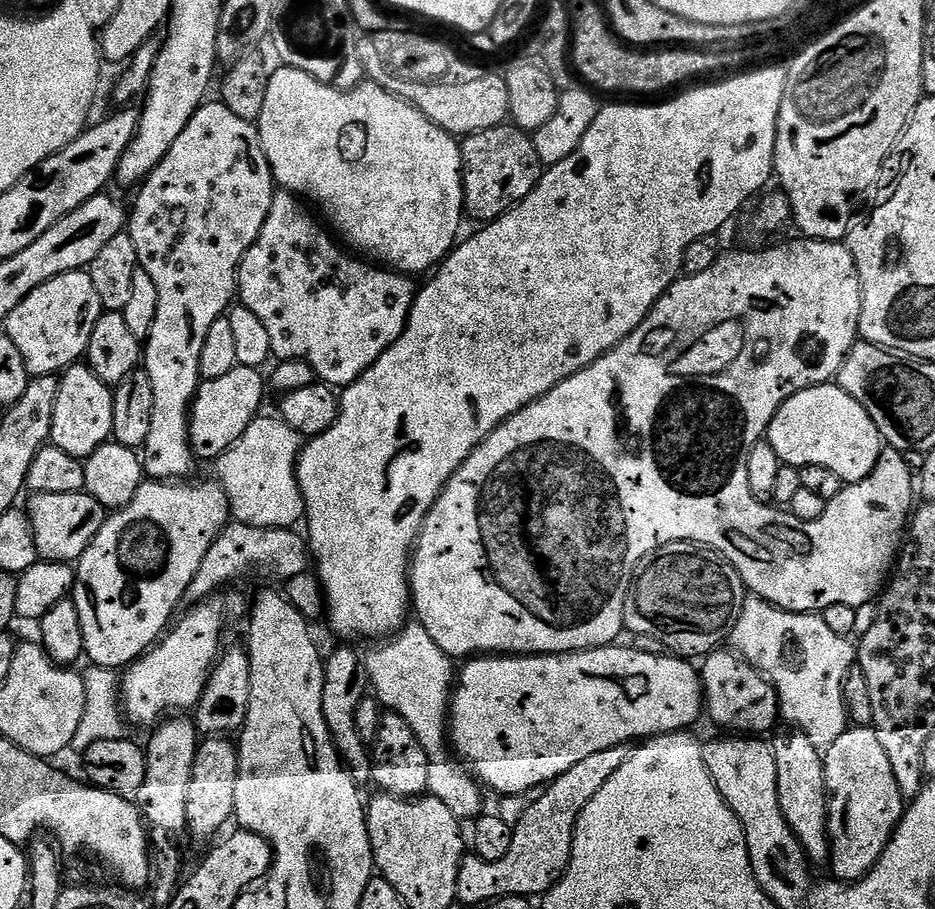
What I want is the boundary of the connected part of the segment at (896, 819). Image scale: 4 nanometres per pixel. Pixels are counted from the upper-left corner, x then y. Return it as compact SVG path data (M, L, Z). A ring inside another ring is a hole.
M852 726L826 749L824 777L828 783L828 841L832 843L831 875L855 884L882 858L904 814L906 801L894 778L890 758L871 726Z

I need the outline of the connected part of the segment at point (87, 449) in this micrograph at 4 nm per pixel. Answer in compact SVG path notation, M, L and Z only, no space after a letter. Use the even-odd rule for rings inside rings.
M77 362L59 377L58 398L54 402L54 422L50 443L66 450L70 458L87 460L88 456L112 440L114 426L113 389L87 363Z

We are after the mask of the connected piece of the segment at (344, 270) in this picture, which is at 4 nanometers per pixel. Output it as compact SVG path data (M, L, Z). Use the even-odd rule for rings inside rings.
M280 190L273 195L270 214L266 214L264 228L250 253L252 269L243 273L238 284L238 300L243 307L254 310L254 314L262 318L262 326L266 326L270 334L272 354L277 361L307 360L323 383L347 386L353 384L371 364L378 362L380 355L400 337L412 303L416 301L418 288L412 285L411 275L365 262L349 254L339 243L336 245L308 217L303 206L290 192Z

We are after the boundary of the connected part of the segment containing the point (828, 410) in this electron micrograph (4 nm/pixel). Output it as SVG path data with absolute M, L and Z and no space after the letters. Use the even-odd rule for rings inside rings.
M835 382L795 392L777 410L776 417L768 427L766 439L770 446L774 446L774 454L778 454L781 465L799 469L802 466L826 466L826 470L834 470L834 474L838 474L845 485L869 479L882 451L880 431L878 426L874 426L874 418L870 418L867 410Z

